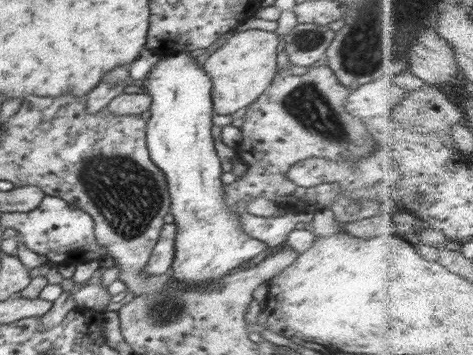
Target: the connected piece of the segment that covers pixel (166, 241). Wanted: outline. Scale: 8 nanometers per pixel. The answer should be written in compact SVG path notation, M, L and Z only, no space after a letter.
M175 222L164 224L159 240L145 264L147 275L163 275L172 266L175 255L175 237L178 227Z

